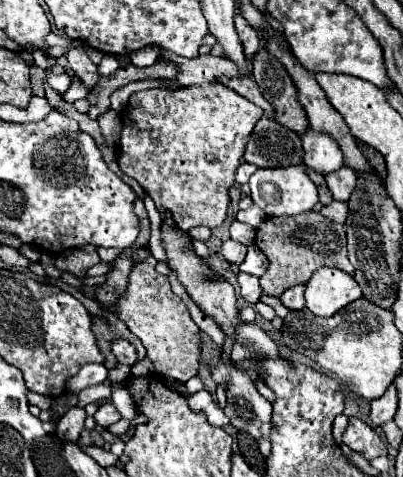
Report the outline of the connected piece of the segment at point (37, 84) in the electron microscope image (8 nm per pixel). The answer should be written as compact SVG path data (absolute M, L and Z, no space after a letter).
M34 63L32 64L31 69L32 69L31 76L35 77L30 78L32 93L39 97L45 97L43 82L45 71L40 70L40 68L38 68Z

